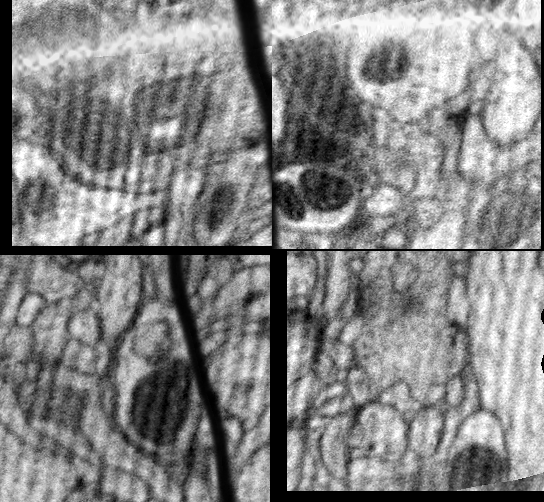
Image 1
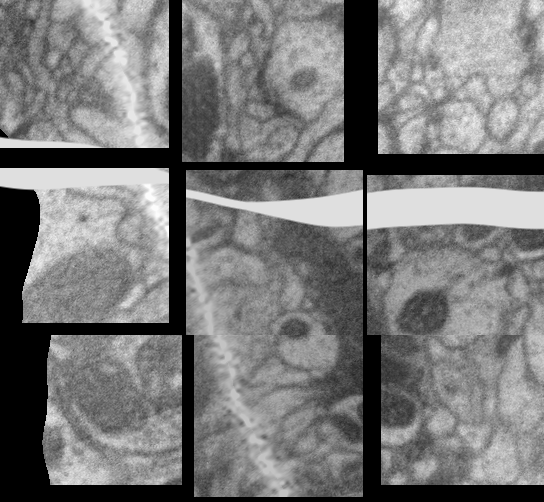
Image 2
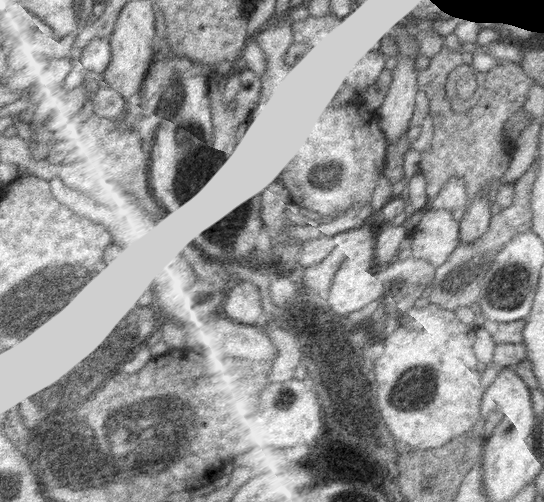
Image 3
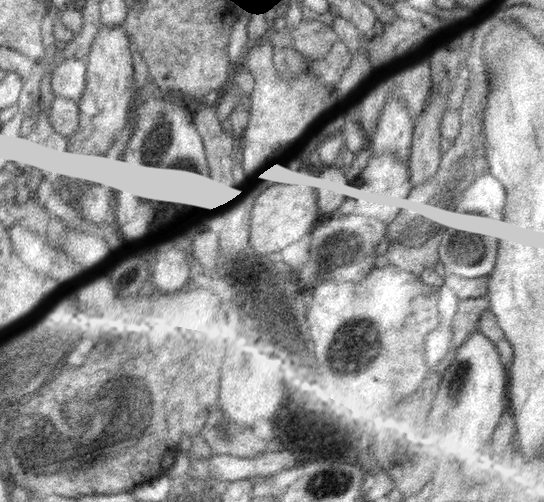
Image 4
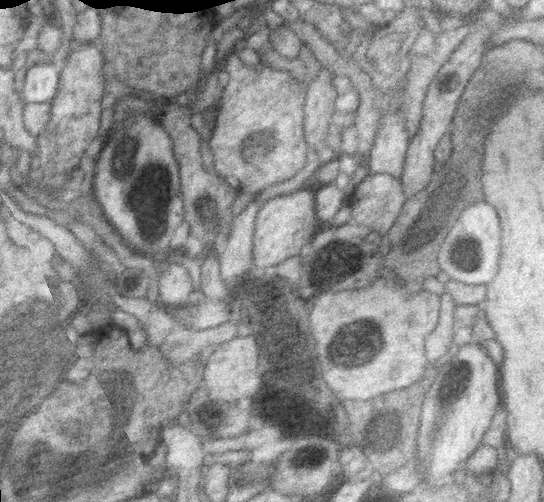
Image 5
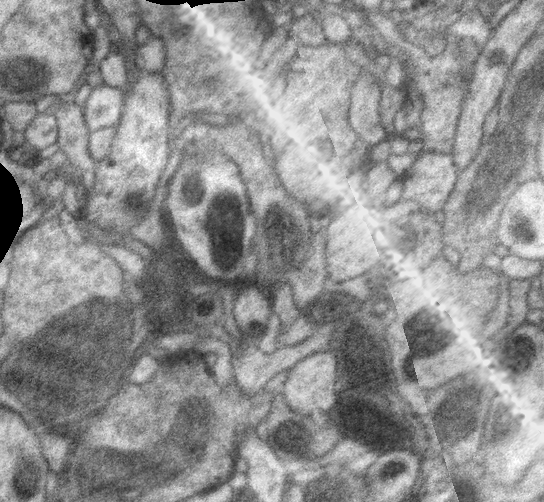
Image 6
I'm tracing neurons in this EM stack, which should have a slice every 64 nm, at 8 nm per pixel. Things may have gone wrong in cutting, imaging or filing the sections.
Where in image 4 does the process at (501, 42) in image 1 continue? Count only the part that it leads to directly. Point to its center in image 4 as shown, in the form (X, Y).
(468, 407)

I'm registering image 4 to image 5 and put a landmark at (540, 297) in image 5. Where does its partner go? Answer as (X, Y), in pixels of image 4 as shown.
(543, 291)

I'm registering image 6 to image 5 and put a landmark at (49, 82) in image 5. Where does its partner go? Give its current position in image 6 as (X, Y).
(114, 107)

